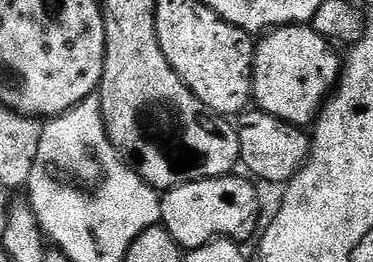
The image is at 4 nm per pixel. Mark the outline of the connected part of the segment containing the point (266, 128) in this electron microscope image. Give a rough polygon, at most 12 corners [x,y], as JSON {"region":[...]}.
{"region":[[258,110],[238,117],[242,167],[286,185],[311,137]]}

